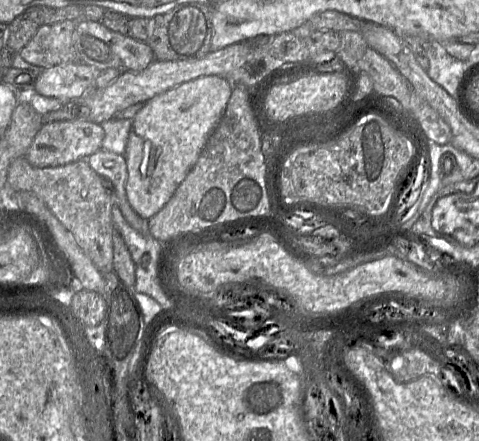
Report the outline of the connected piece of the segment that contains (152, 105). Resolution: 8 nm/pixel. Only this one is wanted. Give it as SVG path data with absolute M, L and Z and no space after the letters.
M216 75L199 77L148 100L133 117L124 153L127 164L125 190L130 206L141 218L148 220L157 214L195 166L225 112L233 88L234 85L226 77Z

